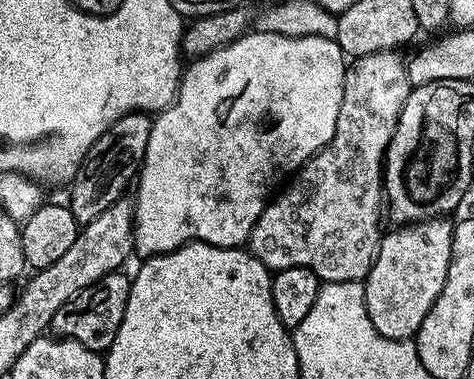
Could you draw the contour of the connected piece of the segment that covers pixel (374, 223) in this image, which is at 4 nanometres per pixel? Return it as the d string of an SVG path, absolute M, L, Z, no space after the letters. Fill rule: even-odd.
M396 50L375 52L357 56L347 65L342 106L338 110L338 126L334 126L334 138L330 138L328 145L311 156L299 172L291 177L292 185L288 189L285 187L269 199L248 239L247 251L259 258L269 270L302 266L309 268L317 278L329 284L363 281L368 275L382 239L380 216L382 220L382 209L386 204L384 155L410 91L406 60L400 55Z

